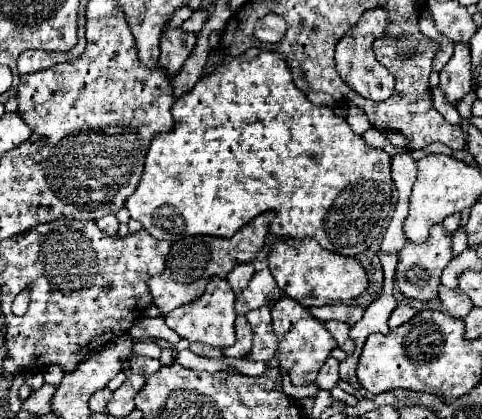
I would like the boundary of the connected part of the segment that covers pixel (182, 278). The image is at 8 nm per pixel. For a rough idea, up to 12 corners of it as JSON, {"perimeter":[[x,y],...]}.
{"perimeter":[[276,214],[232,238],[172,244],[164,274],[148,280],[162,314],[194,302],[212,276],[252,262]]}

